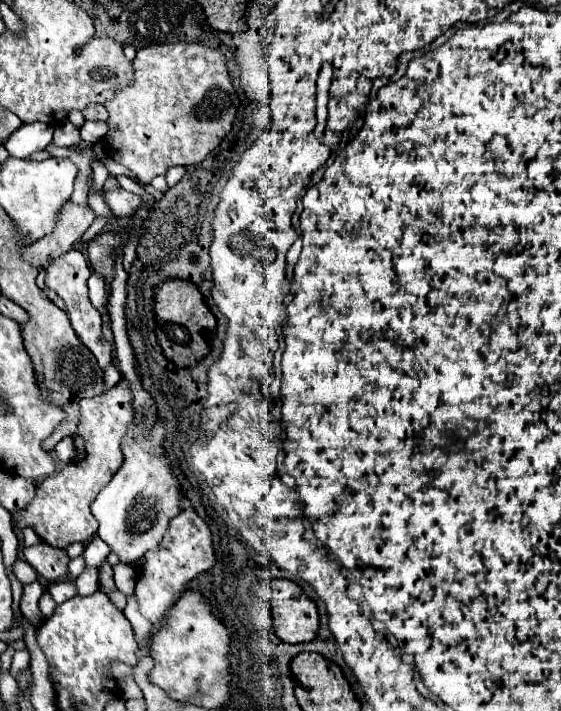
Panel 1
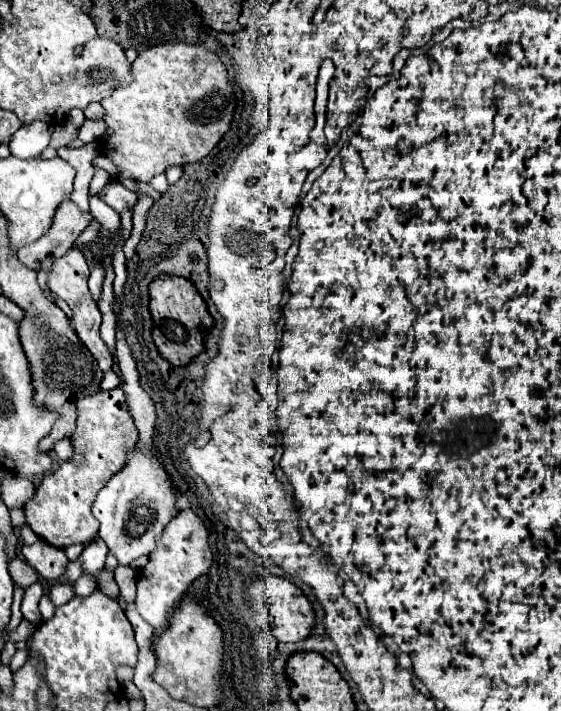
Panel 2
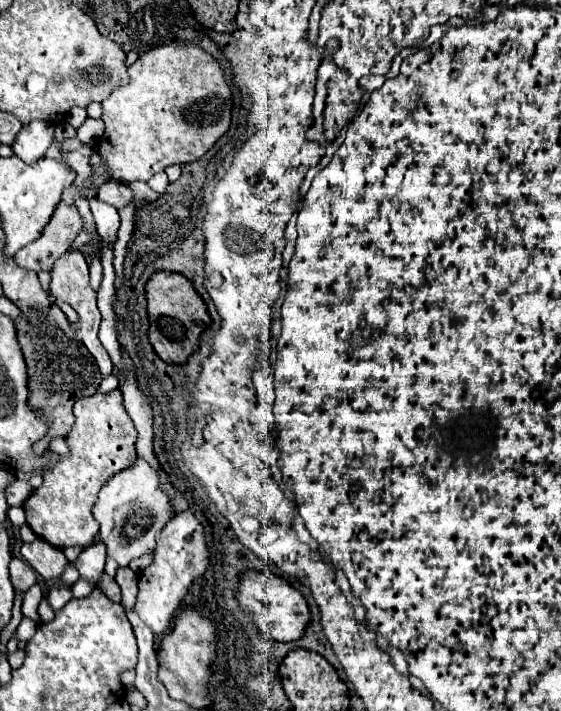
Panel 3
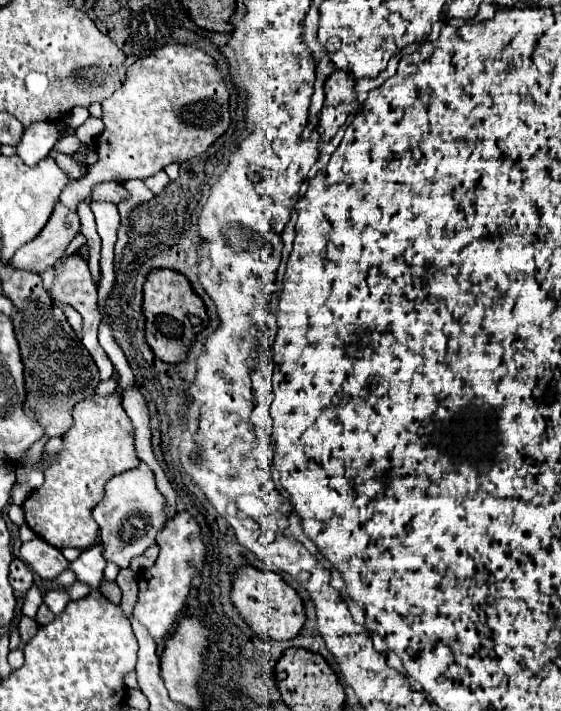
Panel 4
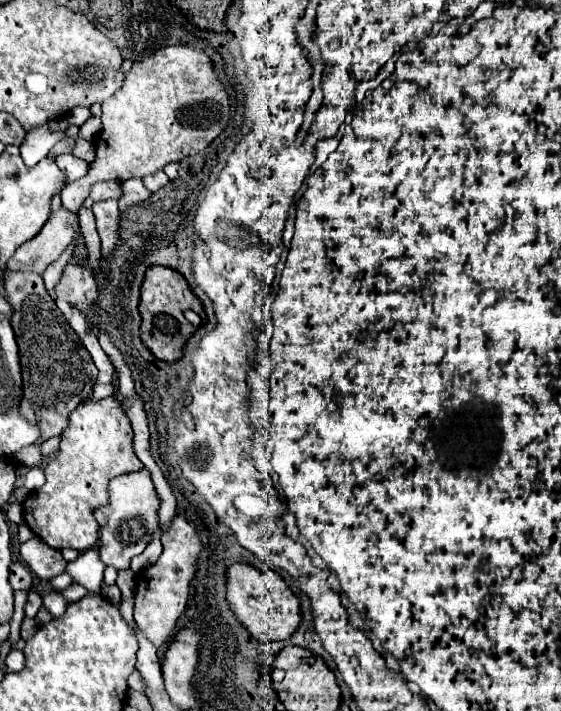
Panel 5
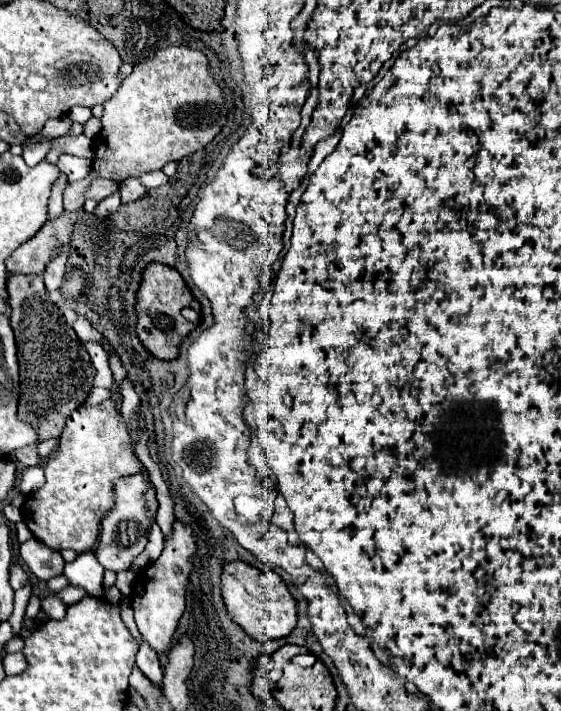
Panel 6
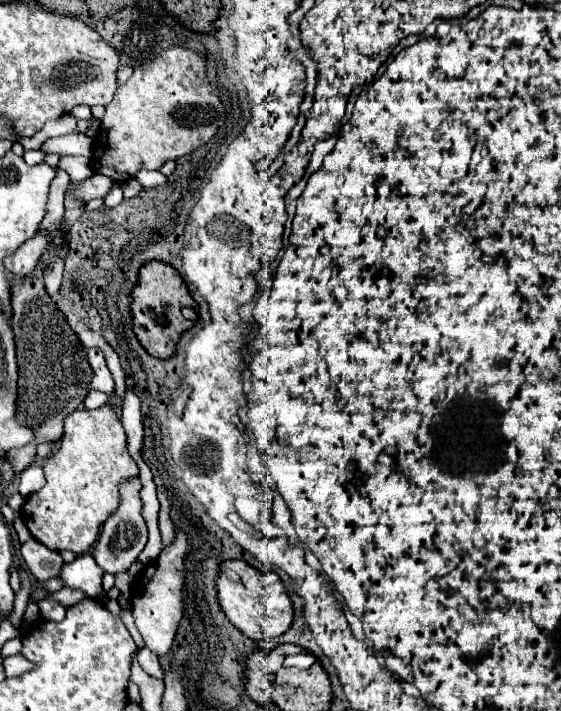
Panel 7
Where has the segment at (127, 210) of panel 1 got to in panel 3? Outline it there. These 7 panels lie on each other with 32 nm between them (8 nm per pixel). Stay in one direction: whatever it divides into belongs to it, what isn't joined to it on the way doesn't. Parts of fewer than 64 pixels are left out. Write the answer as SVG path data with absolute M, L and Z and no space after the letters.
M108 180L106 184L102 184L96 190L96 198L102 200L102 202L112 204L114 208L120 208L120 206L124 206L132 200L132 192L126 188L126 184L116 182L116 180Z

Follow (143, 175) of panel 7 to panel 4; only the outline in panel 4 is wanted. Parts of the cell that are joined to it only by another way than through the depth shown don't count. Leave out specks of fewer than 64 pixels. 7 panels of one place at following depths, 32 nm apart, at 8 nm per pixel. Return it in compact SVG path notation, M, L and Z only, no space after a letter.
M160 170L158 174L154 174L154 176L150 176L148 180L144 180L144 184L154 192L154 194L158 194L166 184L170 182L170 178L166 176L166 172L164 170Z

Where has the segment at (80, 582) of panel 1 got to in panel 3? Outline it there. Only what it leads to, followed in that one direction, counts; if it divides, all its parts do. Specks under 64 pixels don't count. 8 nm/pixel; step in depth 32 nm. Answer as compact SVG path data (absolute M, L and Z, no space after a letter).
M78 580L70 590L72 590L72 598L86 598L94 590L94 586L86 580Z

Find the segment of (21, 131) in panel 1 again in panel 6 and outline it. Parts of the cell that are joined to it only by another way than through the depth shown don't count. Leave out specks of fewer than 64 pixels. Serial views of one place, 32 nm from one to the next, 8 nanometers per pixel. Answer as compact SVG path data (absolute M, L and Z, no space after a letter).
M50 138L38 140L38 144L32 146L32 148L24 146L24 154L22 154L22 158L24 158L24 162L26 162L28 166L34 166L36 162L42 162L42 160L46 158L48 148L50 148Z

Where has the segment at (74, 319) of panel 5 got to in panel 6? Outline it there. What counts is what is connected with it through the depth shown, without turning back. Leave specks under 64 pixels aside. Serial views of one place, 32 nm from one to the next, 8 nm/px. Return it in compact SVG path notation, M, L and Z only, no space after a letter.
M78 316L72 327L83 343L89 341L101 343L102 335L90 326L90 323L83 316Z

